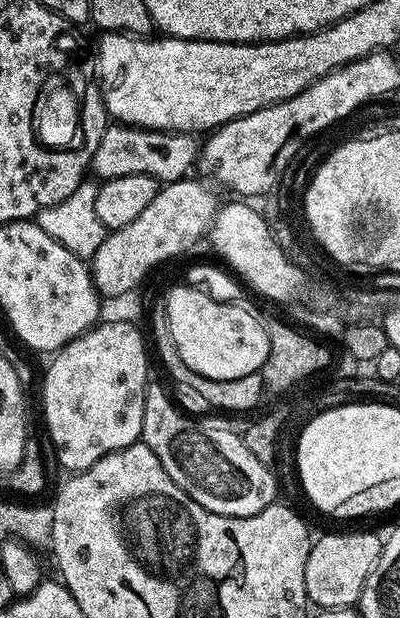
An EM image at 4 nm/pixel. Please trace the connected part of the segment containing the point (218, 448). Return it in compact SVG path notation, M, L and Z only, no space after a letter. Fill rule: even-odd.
M149 383L144 393L142 442L162 462L162 470L198 506L223 516L253 516L266 510L277 499L273 469L258 461L247 449L239 431L219 428L216 424L199 424L183 416L172 400L156 385Z

